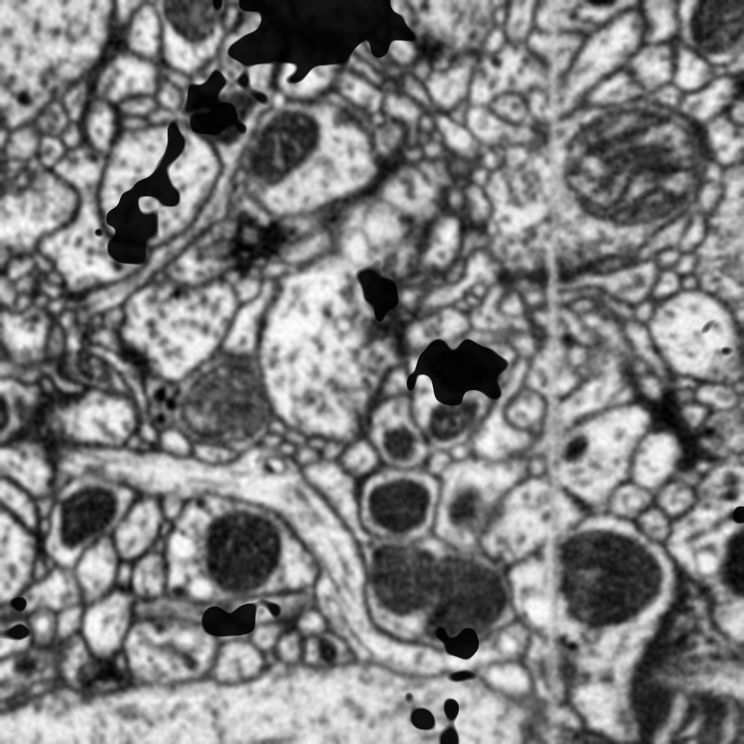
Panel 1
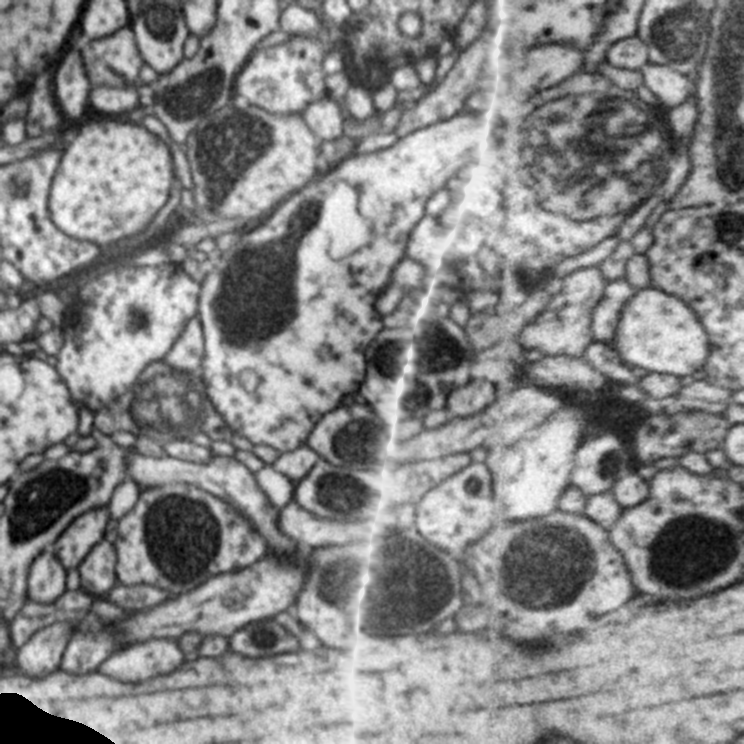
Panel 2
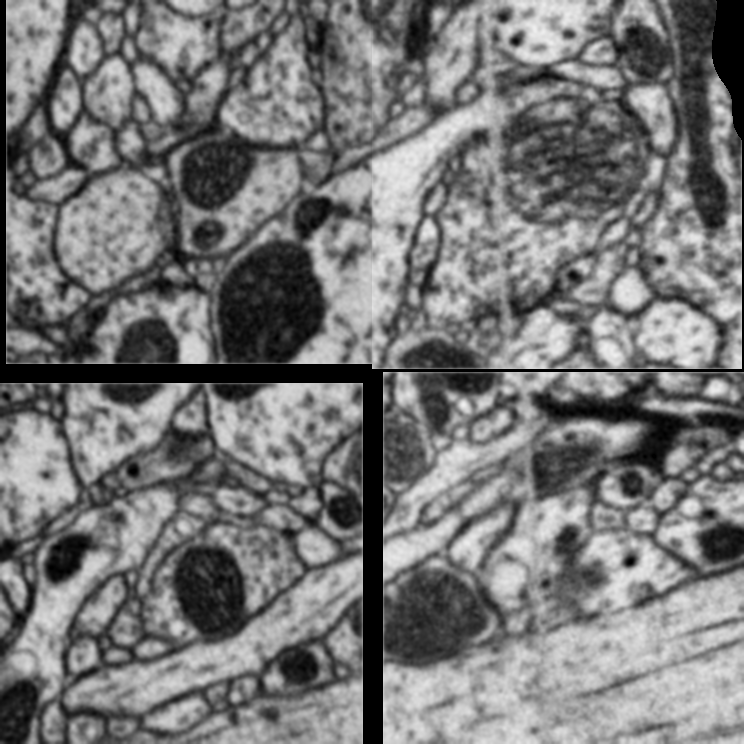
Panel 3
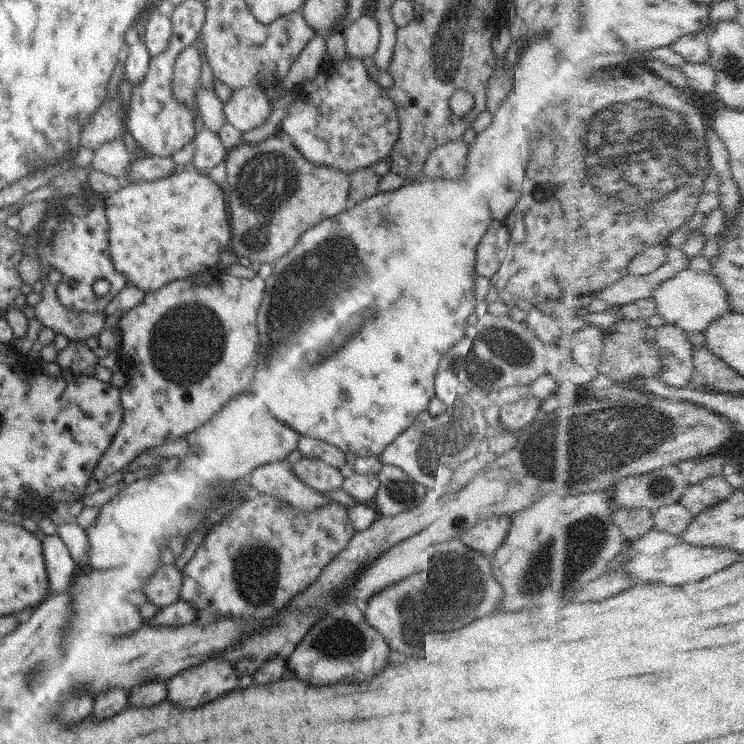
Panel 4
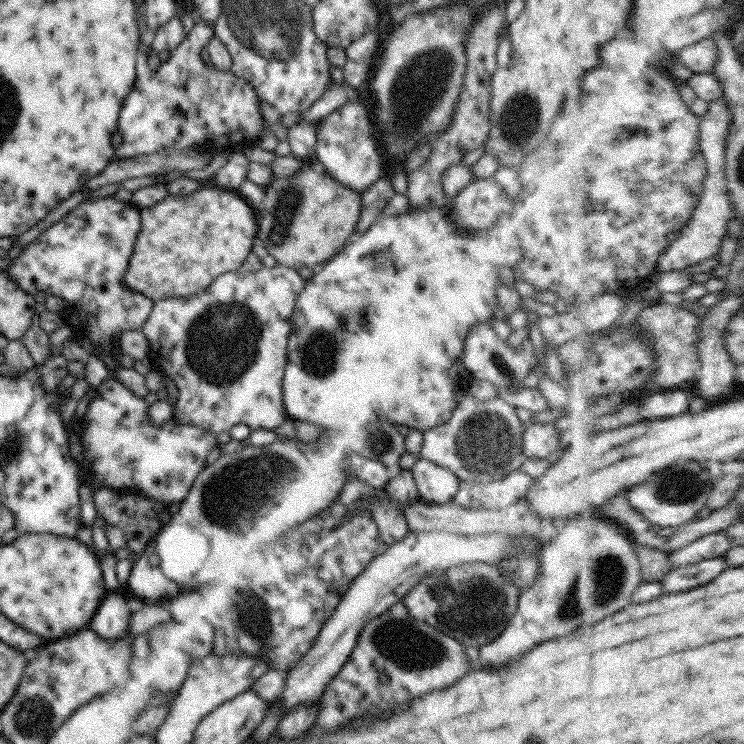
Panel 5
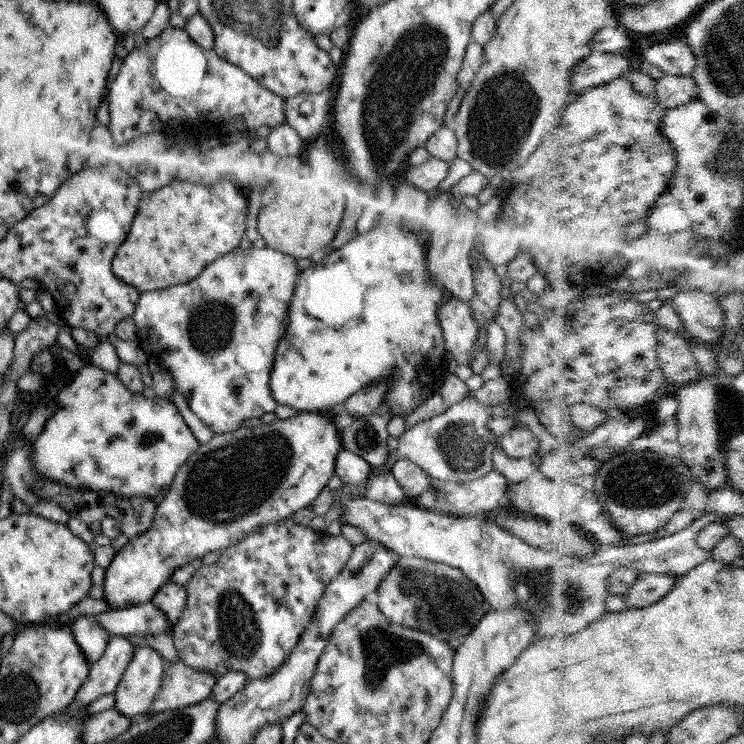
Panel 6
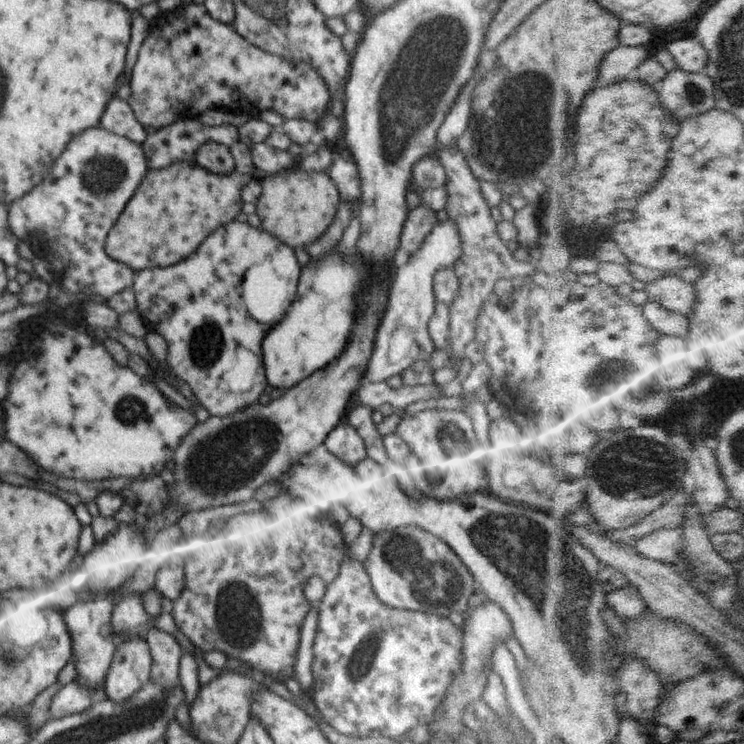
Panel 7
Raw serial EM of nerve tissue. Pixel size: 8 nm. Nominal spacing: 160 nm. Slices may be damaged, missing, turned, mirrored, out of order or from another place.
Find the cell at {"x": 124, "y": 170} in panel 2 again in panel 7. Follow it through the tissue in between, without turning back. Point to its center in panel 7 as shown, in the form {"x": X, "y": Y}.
{"x": 174, "y": 210}

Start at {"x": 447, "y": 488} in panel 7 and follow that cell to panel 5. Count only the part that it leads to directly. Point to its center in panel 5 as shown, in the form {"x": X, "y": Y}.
{"x": 502, "y": 495}

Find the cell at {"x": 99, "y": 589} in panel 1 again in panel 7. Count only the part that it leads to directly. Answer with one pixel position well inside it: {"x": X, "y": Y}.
{"x": 131, "y": 668}

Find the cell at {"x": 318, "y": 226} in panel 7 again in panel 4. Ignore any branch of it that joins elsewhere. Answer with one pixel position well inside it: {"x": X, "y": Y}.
{"x": 276, "y": 196}

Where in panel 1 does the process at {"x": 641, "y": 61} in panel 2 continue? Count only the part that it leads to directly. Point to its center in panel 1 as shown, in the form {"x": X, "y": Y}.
{"x": 656, "y": 66}

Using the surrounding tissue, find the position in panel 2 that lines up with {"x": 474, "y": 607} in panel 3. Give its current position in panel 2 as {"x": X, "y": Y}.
{"x": 431, "y": 582}

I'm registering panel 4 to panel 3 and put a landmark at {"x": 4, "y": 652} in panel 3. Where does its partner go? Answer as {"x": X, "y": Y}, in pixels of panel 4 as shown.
{"x": 27, "y": 610}

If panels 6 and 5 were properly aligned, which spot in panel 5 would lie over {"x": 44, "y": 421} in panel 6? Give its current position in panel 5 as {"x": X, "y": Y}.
{"x": 62, "y": 439}

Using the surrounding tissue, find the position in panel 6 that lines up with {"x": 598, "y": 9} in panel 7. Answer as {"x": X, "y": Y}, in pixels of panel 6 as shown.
{"x": 583, "y": 17}

